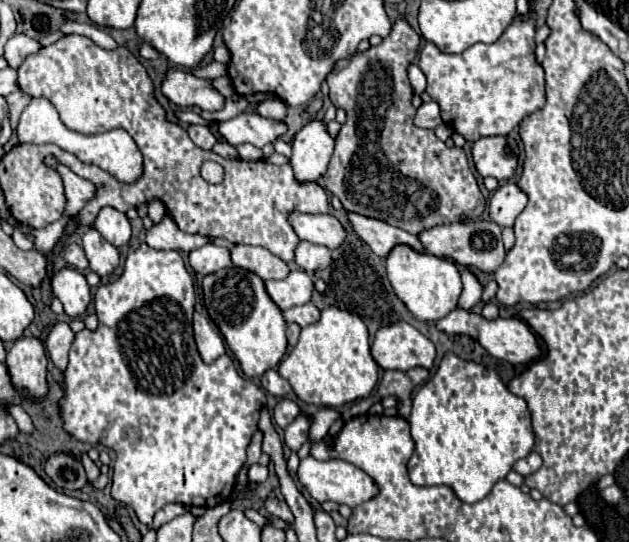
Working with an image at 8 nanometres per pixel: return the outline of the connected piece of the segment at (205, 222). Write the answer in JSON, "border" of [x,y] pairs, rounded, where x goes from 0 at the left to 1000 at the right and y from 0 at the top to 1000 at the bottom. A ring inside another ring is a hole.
{"border":[[[107,63],[107,66],[100,66],[97,74],[91,74],[91,77],[78,81],[78,85],[68,85],[62,96],[46,100],[46,103],[37,111],[37,118],[30,122],[27,137],[30,137],[30,144],[27,144],[30,162],[33,162],[40,173],[46,173],[46,177],[75,181],[75,185],[91,199],[91,207],[94,207],[94,214],[97,214],[97,225],[100,225],[110,240],[132,244],[132,247],[164,247],[164,244],[173,244],[173,240],[183,240],[183,236],[196,236],[196,240],[202,240],[202,244],[208,247],[208,255],[211,255],[211,258],[218,262],[218,269],[227,277],[229,290],[227,325],[211,339],[192,339],[192,336],[183,332],[176,321],[170,321],[167,314],[161,314],[161,310],[154,310],[154,306],[148,306],[148,303],[129,303],[129,299],[126,299],[126,303],[103,303],[103,295],[97,295],[97,303],[107,306],[110,314],[116,314],[122,325],[129,325],[129,328],[135,328],[135,332],[141,332],[141,336],[148,336],[148,339],[161,339],[161,354],[180,354],[180,358],[183,358],[183,384],[192,387],[192,391],[202,391],[205,384],[221,384],[224,376],[234,376],[234,373],[240,373],[240,369],[250,365],[250,369],[256,369],[256,373],[266,380],[266,395],[272,395],[272,402],[278,406],[278,413],[285,417],[285,424],[291,424],[291,428],[307,428],[307,432],[323,432],[323,435],[332,435],[332,439],[361,439],[361,443],[367,443],[367,446],[374,446],[374,450],[418,454],[418,458],[424,458],[428,465],[434,465],[437,472],[444,472],[447,480],[453,480],[453,483],[463,483],[463,480],[466,480],[466,461],[469,461],[469,454],[472,454],[472,446],[475,446],[472,432],[466,428],[466,421],[463,421],[459,410],[456,410],[456,395],[459,395],[463,387],[491,391],[491,395],[517,395],[517,391],[523,391],[523,365],[520,365],[517,351],[514,351],[504,336],[475,336],[475,332],[469,328],[466,310],[463,310],[459,303],[437,306],[437,303],[424,299],[424,295],[396,295],[396,299],[393,299],[393,295],[383,295],[383,292],[380,292],[380,295],[364,295],[364,292],[345,288],[342,280],[332,280],[332,277],[323,277],[323,273],[310,269],[310,266],[304,262],[304,255],[297,251],[297,244],[294,244],[285,229],[275,229],[275,225],[266,221],[266,210],[262,210],[259,196],[256,196],[256,192],[250,188],[250,181],[246,181],[243,148],[237,144],[234,129],[221,118],[221,111],[218,111],[202,89],[192,89],[192,85],[189,85],[186,92],[164,92],[164,89],[157,89],[151,77],[145,77],[138,66]],[[326,295],[342,295],[342,299],[348,299],[348,303],[355,306],[355,314],[358,314],[358,332],[355,332],[351,339],[332,339],[332,336],[326,336],[326,332],[320,328],[316,314],[320,314],[320,303],[323,303]]]}

